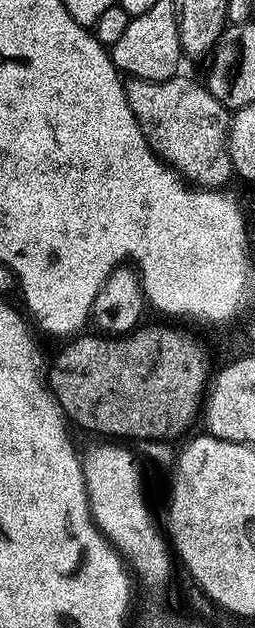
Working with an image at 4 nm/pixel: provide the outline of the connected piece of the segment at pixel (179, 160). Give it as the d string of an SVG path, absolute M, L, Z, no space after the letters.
M184 74L171 76L168 80L137 80L129 79L126 84L130 110L134 110L134 118L140 124L142 134L146 134L148 144L158 156L171 164L180 174L197 185L213 190L225 187L228 179L233 179L232 155L228 149L228 130L230 112L214 94L208 92L203 83L187 80Z

